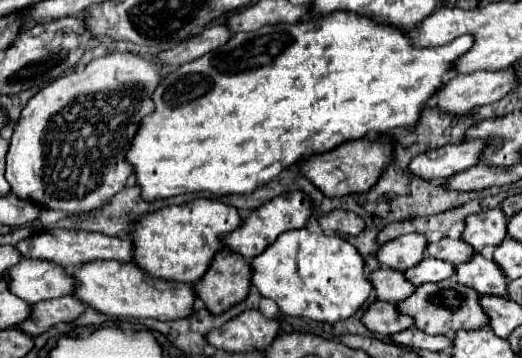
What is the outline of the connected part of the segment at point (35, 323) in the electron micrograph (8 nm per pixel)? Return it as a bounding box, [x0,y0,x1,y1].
[18,296,86,336]

